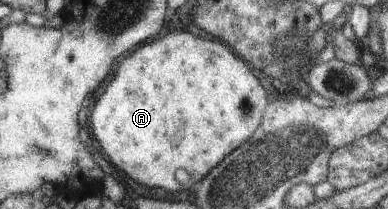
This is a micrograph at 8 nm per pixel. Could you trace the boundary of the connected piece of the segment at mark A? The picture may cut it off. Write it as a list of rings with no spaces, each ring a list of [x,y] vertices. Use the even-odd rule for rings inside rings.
[[[173,31],[167,33],[167,35],[163,35],[161,39],[155,39],[151,43],[141,45],[141,47],[132,50],[127,54],[127,57],[123,57],[119,61],[119,65],[115,68],[115,73],[113,73],[111,81],[109,81],[105,91],[99,95],[93,105],[93,109],[91,109],[89,125],[91,125],[93,137],[97,140],[101,151],[113,163],[116,171],[123,171],[125,175],[131,177],[133,181],[141,183],[141,185],[157,187],[157,189],[165,189],[165,191],[171,191],[173,193],[173,191],[183,191],[183,189],[187,189],[193,183],[199,183],[228,153],[231,153],[233,149],[243,144],[244,141],[247,141],[251,133],[257,129],[257,125],[261,123],[261,115],[263,115],[265,103],[267,103],[267,99],[265,99],[263,87],[251,75],[247,63],[243,59],[239,59],[239,56],[235,55],[229,46],[219,43],[219,40],[201,39],[201,37],[196,37],[187,31]],[[179,169],[189,175],[188,181],[183,181],[183,183],[175,181],[173,175]]]

